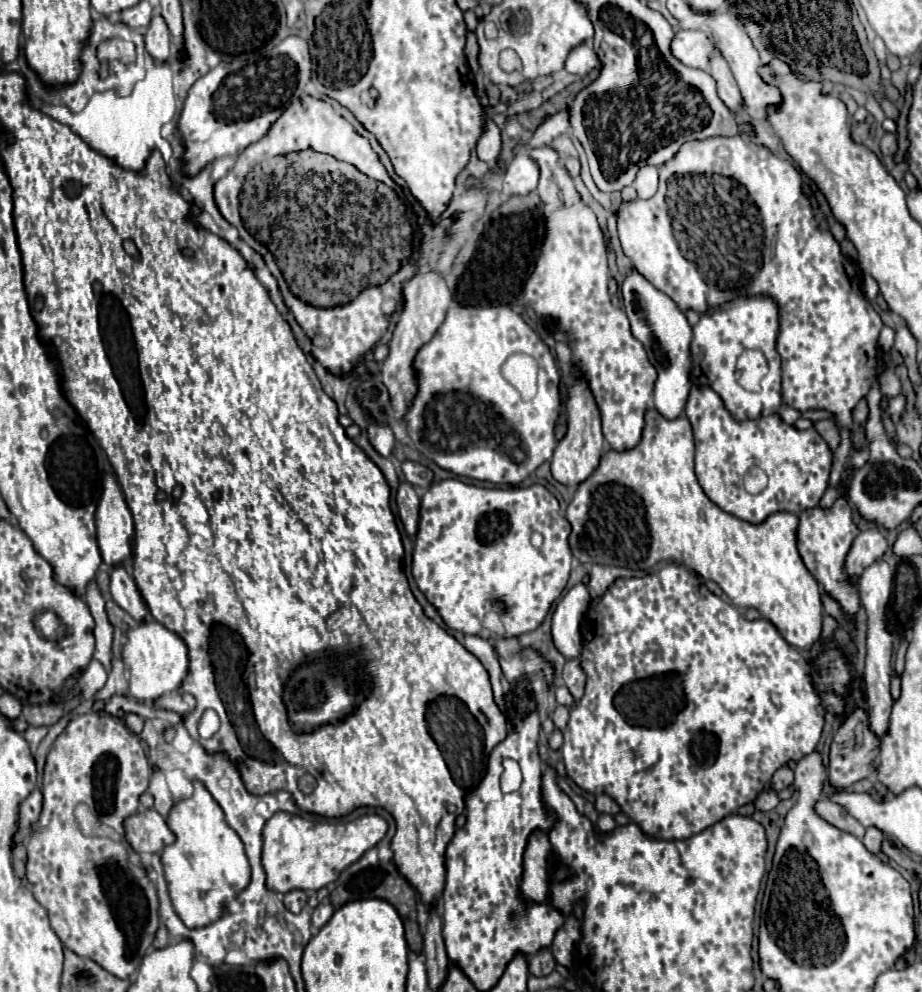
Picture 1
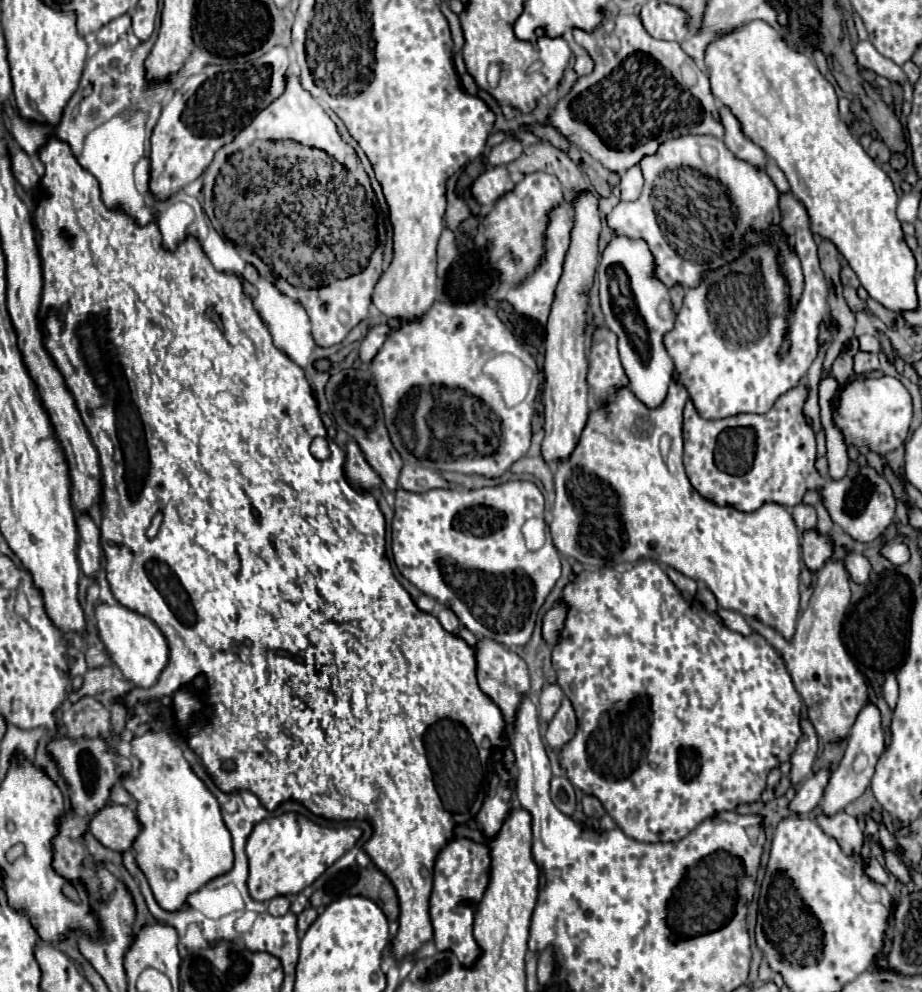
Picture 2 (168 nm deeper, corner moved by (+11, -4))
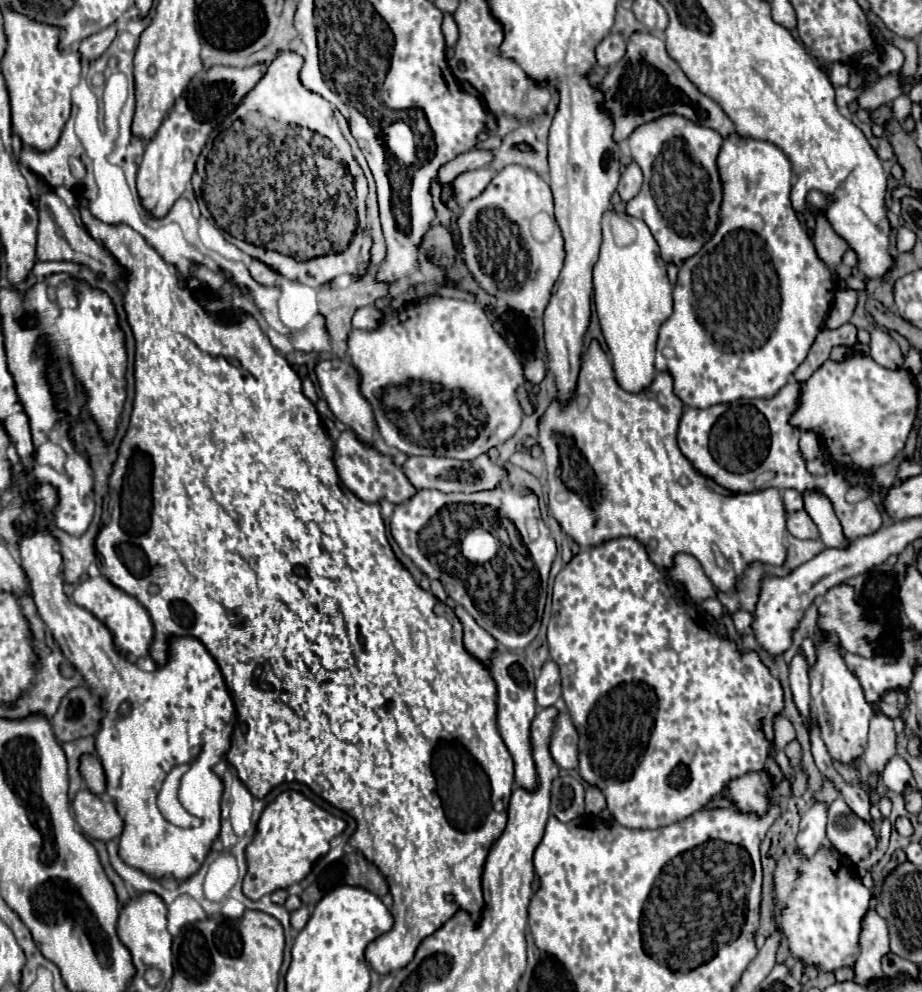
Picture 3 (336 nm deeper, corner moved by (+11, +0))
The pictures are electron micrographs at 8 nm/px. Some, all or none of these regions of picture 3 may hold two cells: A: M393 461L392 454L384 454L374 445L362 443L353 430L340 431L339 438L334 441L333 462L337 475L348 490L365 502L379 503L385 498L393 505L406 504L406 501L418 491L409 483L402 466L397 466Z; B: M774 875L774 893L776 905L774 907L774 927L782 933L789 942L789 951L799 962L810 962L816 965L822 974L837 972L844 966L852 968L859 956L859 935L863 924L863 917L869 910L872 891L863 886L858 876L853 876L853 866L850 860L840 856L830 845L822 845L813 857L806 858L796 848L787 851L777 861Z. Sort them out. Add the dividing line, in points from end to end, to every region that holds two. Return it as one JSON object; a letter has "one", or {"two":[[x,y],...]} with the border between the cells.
{"A":"one","B":"one"}

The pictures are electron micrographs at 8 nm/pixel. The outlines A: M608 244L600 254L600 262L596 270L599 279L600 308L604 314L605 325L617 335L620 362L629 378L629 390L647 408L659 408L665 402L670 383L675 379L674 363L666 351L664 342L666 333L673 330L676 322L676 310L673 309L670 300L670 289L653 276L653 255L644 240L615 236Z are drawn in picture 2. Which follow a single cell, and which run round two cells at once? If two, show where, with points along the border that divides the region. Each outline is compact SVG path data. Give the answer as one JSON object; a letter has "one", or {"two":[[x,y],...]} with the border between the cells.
{"A":"one"}

